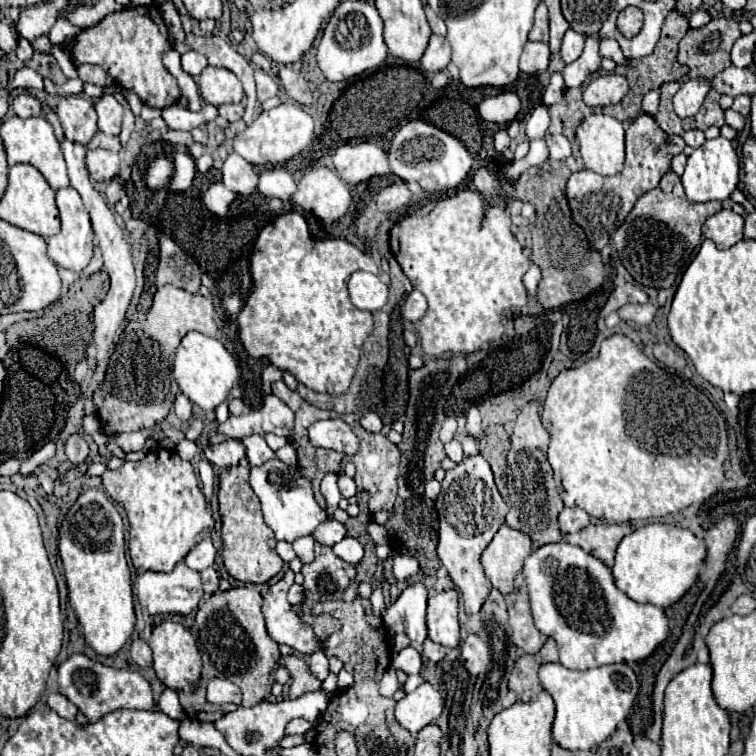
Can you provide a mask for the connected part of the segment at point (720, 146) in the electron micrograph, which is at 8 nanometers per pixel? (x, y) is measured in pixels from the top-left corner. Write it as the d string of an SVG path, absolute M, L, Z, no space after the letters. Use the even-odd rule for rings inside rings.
M718 136L714 140L706 140L700 148L694 150L694 154L688 158L686 170L682 174L682 184L686 190L686 198L690 202L708 202L708 200L728 200L730 194L738 186L738 154L730 140Z

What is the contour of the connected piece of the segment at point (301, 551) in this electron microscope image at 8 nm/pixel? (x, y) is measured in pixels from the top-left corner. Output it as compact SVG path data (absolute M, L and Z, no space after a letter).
M310 536L296 538L296 542L294 542L294 550L296 550L298 558L302 560L302 564L308 564L308 562L312 562L312 558L314 558L314 544L312 544Z

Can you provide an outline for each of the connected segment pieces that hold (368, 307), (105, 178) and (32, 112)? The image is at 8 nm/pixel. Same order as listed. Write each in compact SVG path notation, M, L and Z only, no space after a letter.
M358 270L350 276L348 292L352 304L366 312L380 310L388 300L388 286L376 274L364 270Z
M104 148L88 150L86 166L88 166L88 172L90 172L92 180L96 180L96 182L110 182L112 178L118 176L120 156L116 152L104 150Z
M24 92L24 94L14 96L14 100L12 100L12 110L14 110L20 118L40 116L40 114L42 114L42 104L40 104L40 100L38 100L34 94Z

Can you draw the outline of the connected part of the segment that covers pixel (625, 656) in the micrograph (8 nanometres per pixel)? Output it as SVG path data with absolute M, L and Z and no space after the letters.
M568 542L544 544L522 566L528 584L536 628L554 638L560 664L572 670L588 670L614 662L648 658L668 636L668 618L662 608L638 604L616 588L612 570L596 556Z

